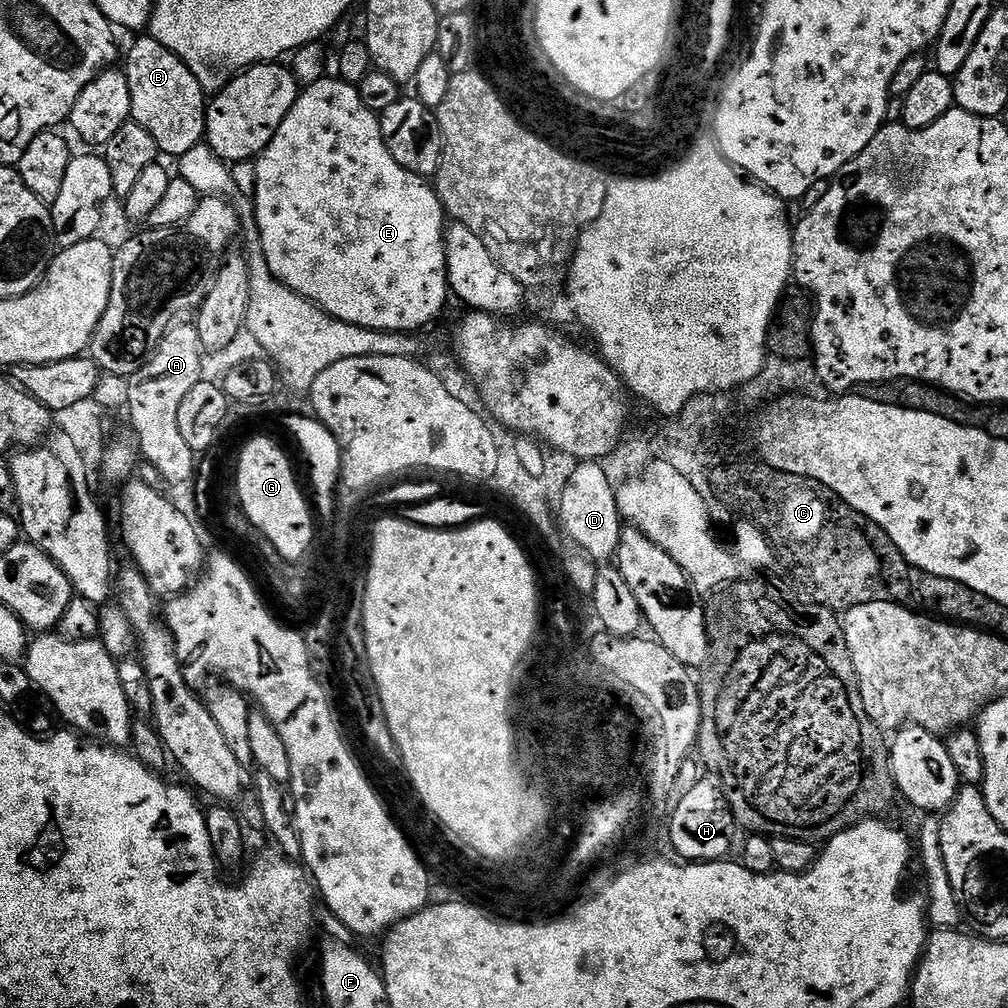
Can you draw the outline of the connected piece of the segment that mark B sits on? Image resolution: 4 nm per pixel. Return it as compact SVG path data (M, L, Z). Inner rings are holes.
M140 34L133 40L136 41L128 52L126 65L132 120L151 134L163 155L165 152L173 158L182 157L205 139L206 89L200 85L192 69L151 34Z

